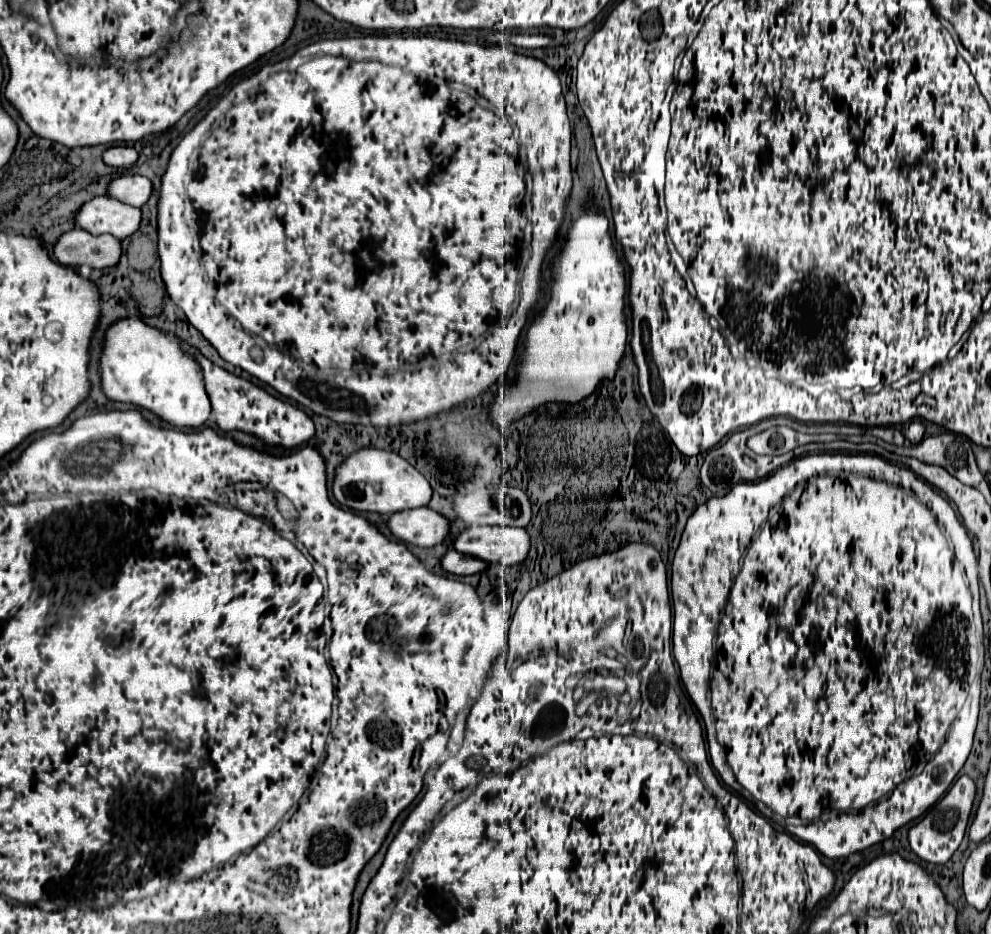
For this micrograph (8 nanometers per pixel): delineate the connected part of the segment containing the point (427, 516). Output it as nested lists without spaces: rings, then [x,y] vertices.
[[[421,506],[391,514],[387,518],[387,528],[397,540],[405,544],[429,548],[443,542],[449,532],[449,522],[431,508]]]

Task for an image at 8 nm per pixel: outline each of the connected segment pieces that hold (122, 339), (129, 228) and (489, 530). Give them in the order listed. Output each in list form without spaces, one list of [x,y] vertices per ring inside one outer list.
[[[121,318],[105,330],[99,372],[103,394],[111,402],[143,408],[177,430],[201,428],[209,420],[211,406],[195,360],[183,352],[179,338],[147,326],[139,318]]]
[[[97,196],[85,202],[75,214],[75,226],[93,236],[111,234],[119,240],[131,236],[139,228],[141,210],[123,206],[109,196]]]
[[[467,526],[455,540],[453,550],[477,556],[487,564],[521,564],[527,556],[529,536],[525,528],[515,526]]]

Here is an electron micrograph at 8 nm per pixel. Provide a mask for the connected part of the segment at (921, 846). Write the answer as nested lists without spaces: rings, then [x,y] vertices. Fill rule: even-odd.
[[[961,776],[947,790],[947,794],[939,802],[935,802],[917,824],[913,824],[909,828],[909,846],[911,846],[911,850],[925,862],[945,864],[953,856],[953,852],[959,848],[959,844],[963,840],[973,800],[975,800],[975,784],[973,784],[973,780],[969,776]]]

